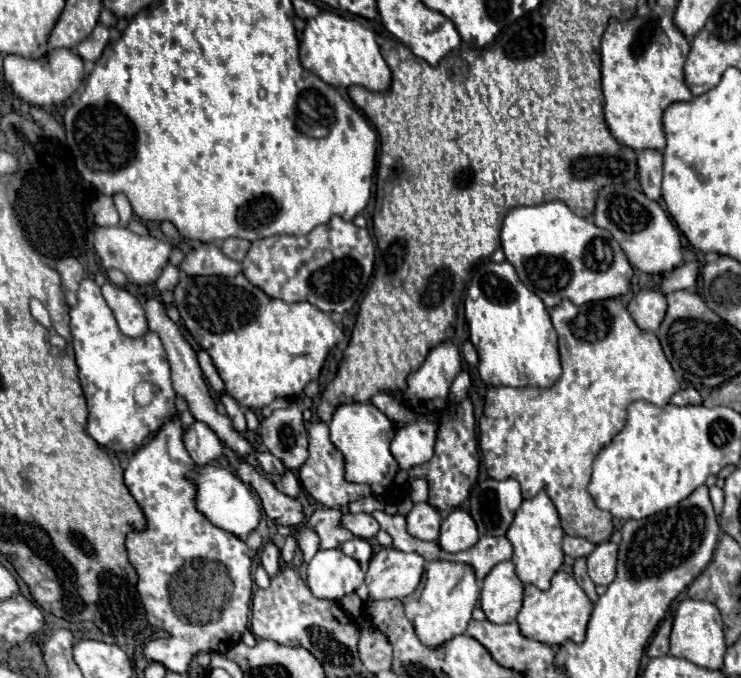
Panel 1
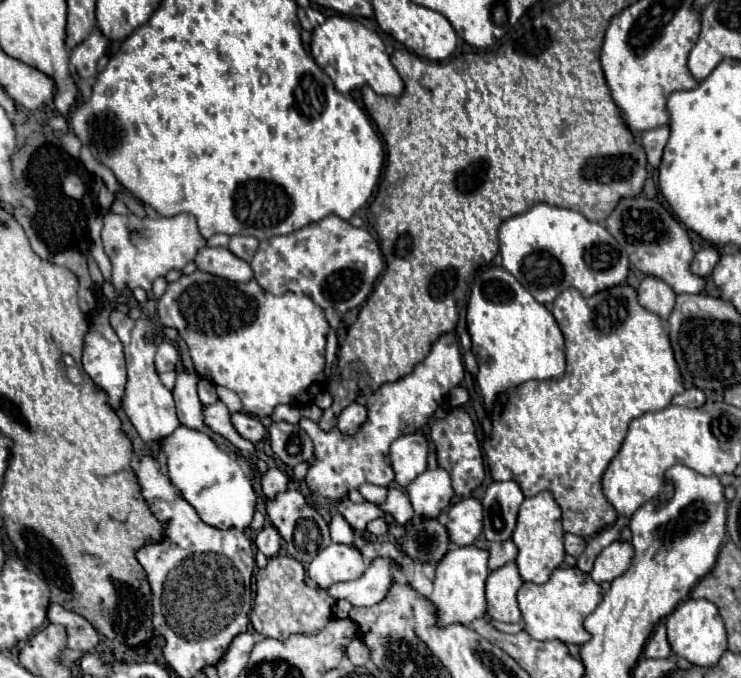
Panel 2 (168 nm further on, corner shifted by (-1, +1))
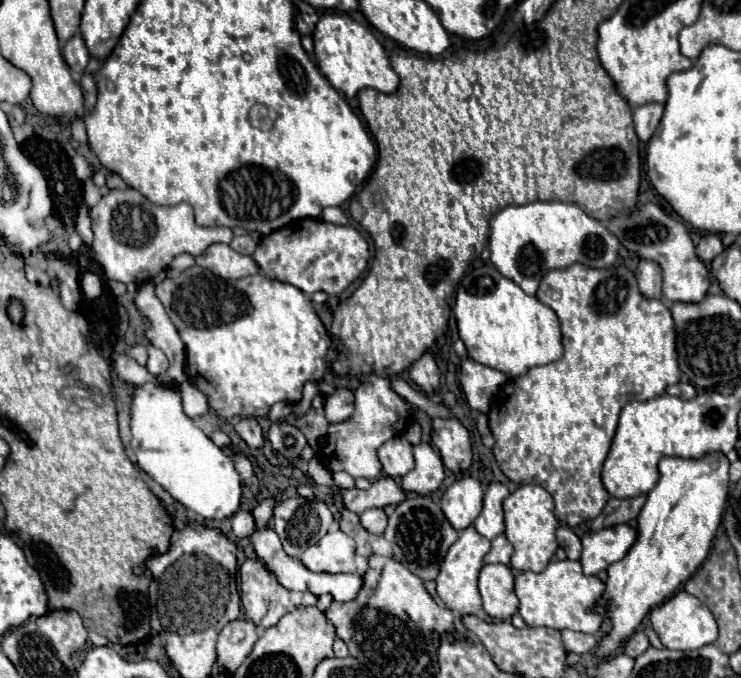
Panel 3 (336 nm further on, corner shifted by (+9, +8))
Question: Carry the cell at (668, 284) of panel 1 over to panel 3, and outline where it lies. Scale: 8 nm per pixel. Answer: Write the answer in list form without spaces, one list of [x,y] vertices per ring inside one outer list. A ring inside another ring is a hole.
[[[707,234],[701,238],[699,246],[697,246],[697,256],[703,260],[703,262],[711,262],[715,256],[719,256],[723,252],[723,242],[719,236],[715,234]]]

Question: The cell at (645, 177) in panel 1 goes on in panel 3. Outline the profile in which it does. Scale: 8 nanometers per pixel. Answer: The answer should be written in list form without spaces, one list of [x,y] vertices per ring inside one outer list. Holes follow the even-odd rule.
[[[649,102],[649,104],[633,108],[635,132],[643,142],[647,142],[653,136],[653,132],[657,130],[661,122],[661,116],[663,116],[663,104],[659,102]]]

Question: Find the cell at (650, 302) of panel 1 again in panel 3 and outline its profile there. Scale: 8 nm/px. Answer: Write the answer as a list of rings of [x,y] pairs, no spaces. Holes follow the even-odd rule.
[[[641,260],[635,270],[641,294],[647,298],[661,298],[661,266],[657,262]]]

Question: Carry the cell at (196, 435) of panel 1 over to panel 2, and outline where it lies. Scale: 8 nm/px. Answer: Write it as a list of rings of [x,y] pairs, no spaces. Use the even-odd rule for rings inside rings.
[[[179,371],[173,397],[175,397],[177,417],[181,425],[193,431],[205,431],[207,427],[203,423],[203,405],[197,397],[197,375]]]

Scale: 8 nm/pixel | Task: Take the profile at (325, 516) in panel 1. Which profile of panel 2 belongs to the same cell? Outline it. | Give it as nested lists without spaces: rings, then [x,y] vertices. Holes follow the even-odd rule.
[[[341,499],[337,503],[337,511],[339,515],[343,515],[343,519],[351,525],[353,531],[365,531],[365,525],[377,517],[383,517],[383,511],[375,505],[375,503],[351,503],[349,499]]]

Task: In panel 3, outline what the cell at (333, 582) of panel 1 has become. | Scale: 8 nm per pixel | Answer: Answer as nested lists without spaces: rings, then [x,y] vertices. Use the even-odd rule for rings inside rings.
[[[331,528],[317,544],[303,552],[301,562],[313,572],[355,574],[355,540],[339,528]]]

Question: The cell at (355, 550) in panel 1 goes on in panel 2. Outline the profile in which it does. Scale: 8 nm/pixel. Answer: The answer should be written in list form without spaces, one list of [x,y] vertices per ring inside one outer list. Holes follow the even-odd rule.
[[[331,511],[329,531],[331,531],[331,541],[333,541],[333,543],[353,545],[353,541],[355,541],[355,533],[353,533],[353,529],[347,525],[347,521],[345,521],[341,515],[337,515],[337,513],[333,513],[333,511]]]

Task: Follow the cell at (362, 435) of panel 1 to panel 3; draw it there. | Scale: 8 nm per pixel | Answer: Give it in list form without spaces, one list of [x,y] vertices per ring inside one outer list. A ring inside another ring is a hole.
[[[337,388],[331,396],[325,398],[325,416],[331,424],[339,424],[351,418],[353,414],[353,392],[349,388]]]

